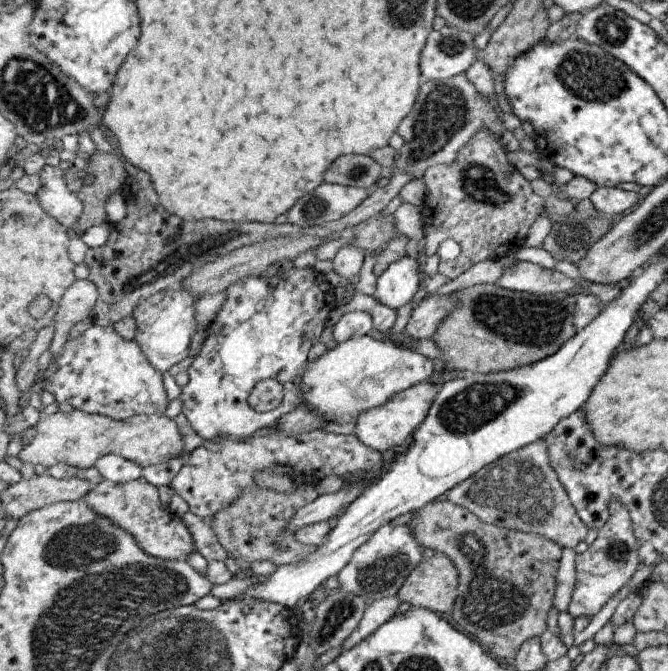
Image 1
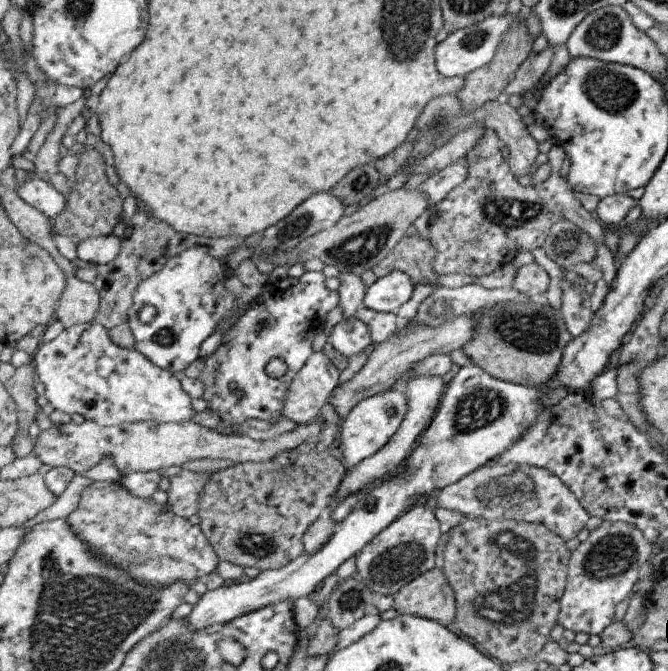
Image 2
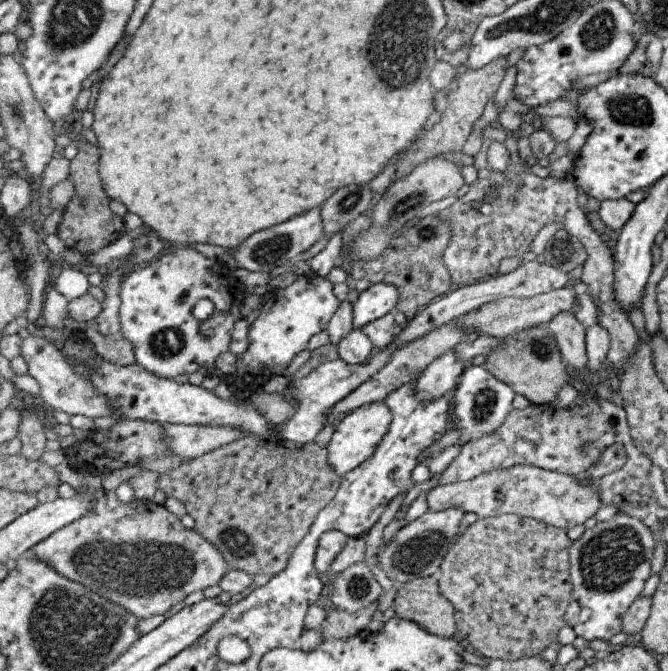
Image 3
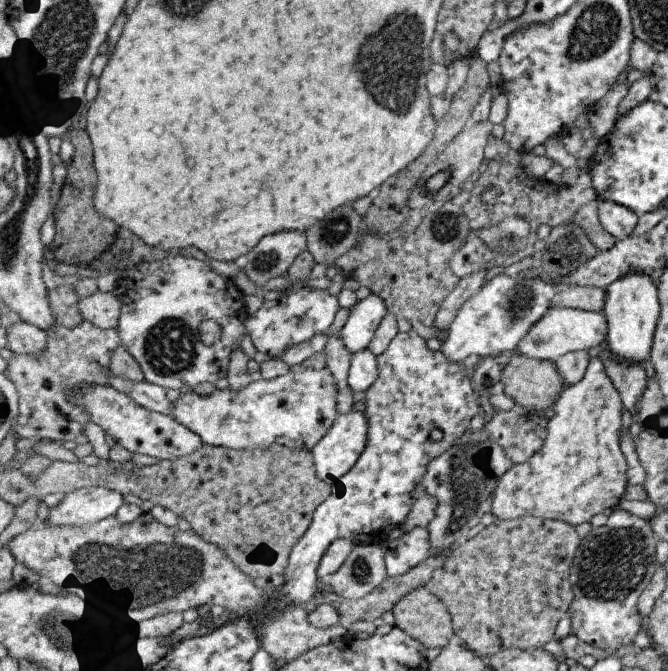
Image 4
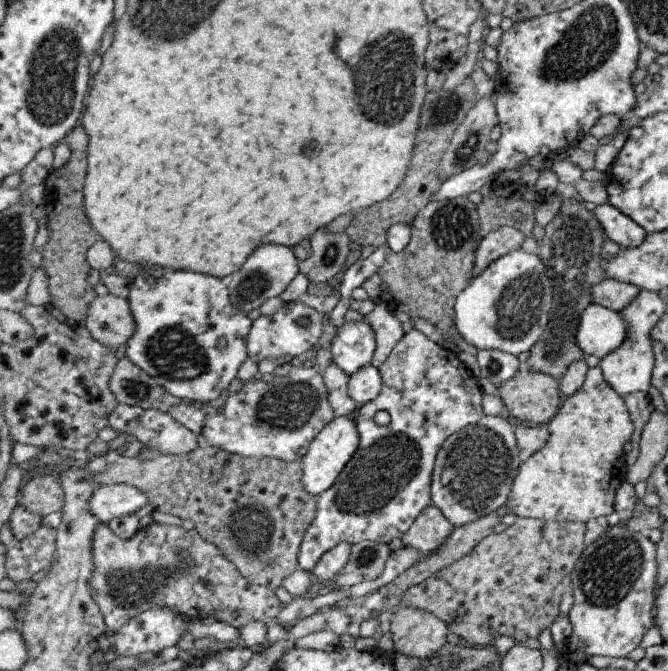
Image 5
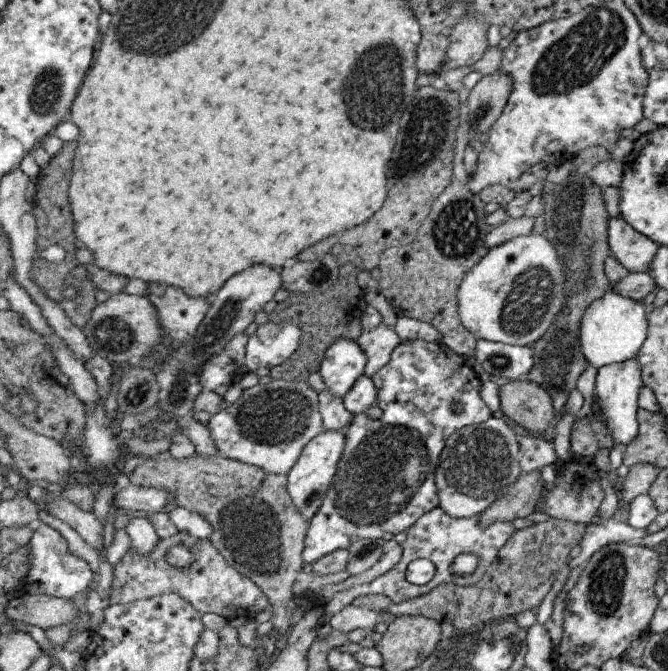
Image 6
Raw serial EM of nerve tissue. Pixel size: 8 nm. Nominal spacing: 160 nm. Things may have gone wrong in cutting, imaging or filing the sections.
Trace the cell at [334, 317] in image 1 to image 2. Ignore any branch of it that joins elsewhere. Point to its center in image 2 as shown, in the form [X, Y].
[384, 326]

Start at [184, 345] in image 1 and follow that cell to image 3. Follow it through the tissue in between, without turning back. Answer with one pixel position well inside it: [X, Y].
[157, 301]

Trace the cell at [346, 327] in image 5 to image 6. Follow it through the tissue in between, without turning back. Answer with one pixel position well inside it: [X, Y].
[346, 362]

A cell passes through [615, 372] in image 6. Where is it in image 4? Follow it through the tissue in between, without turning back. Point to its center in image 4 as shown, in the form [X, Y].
[632, 309]

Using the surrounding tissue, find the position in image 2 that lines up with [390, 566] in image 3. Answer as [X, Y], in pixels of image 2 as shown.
[390, 566]

